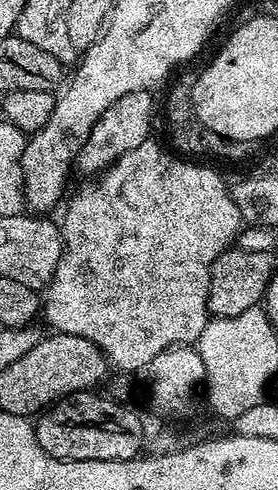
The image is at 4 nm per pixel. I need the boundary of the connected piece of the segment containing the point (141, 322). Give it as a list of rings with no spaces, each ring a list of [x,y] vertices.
[[[149,138],[146,142],[142,142],[142,146],[130,150],[130,154],[122,154],[122,158],[115,160],[105,172],[99,173],[91,182],[84,182],[88,184],[82,185],[73,194],[72,201],[64,212],[64,221],[59,221],[58,224],[60,237],[64,240],[64,252],[60,255],[52,281],[42,292],[42,316],[43,319],[48,319],[48,324],[52,327],[49,329],[86,338],[86,342],[94,342],[94,346],[100,348],[104,357],[108,359],[109,365],[124,374],[133,374],[132,372],[146,369],[148,363],[167,348],[195,345],[210,319],[208,291],[212,263],[223,252],[233,247],[234,241],[242,231],[239,210],[231,197],[229,185],[216,180],[216,173],[218,172],[215,167],[208,169],[184,167],[184,164],[179,164],[175,154],[159,148],[155,144],[155,139]]]

